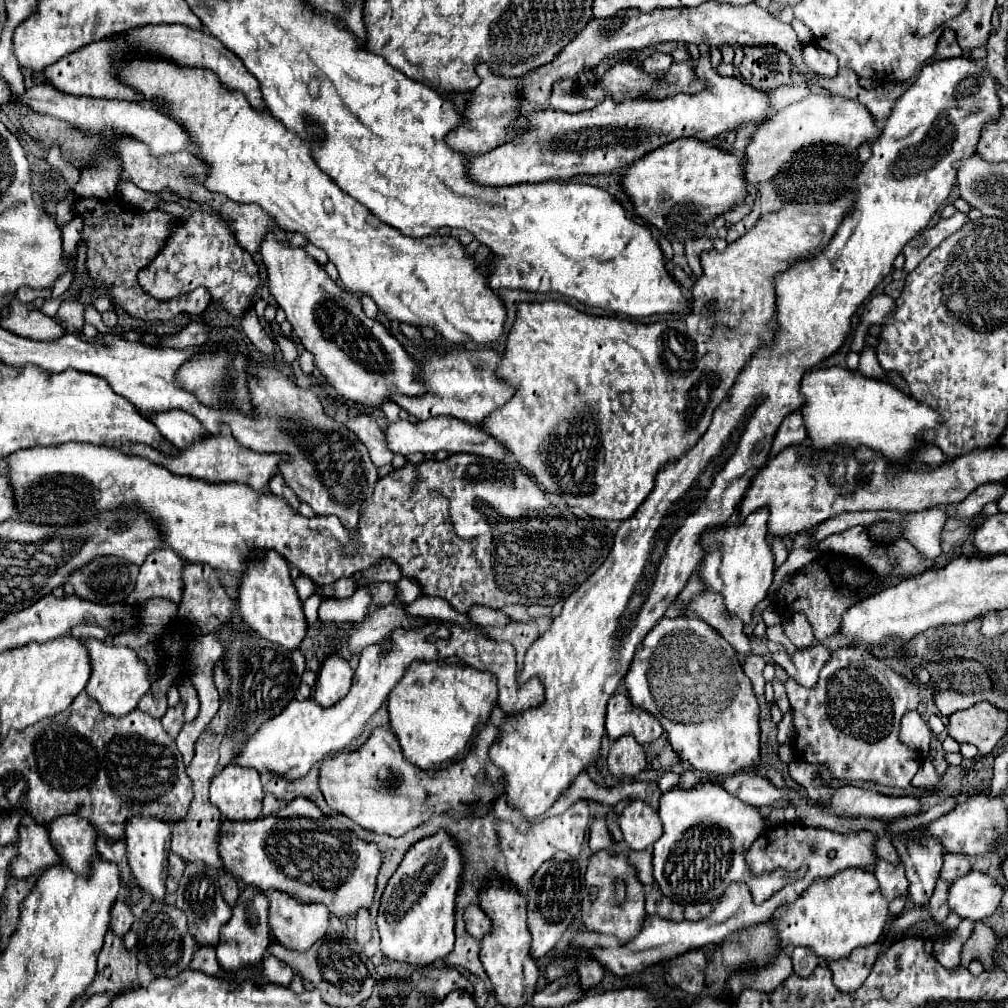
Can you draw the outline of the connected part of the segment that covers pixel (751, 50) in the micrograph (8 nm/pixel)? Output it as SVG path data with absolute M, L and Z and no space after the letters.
M745 47L743 63L739 65L745 83L759 91L773 91L781 85L791 83L793 63L781 49L773 47Z

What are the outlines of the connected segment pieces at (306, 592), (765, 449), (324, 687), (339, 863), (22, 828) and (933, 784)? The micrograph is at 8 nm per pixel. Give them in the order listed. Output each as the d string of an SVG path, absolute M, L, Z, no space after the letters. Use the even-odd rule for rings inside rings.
M303 575L297 577L297 581L295 581L295 589L297 589L297 595L299 595L301 601L305 601L309 595L315 593L315 585L313 585L313 581L307 579L307 577L303 577Z
M961 55L933 61L921 69L917 81L897 99L893 113L885 121L883 133L875 141L873 153L857 177L857 201L845 215L831 243L813 259L799 261L777 277L779 333L773 343L755 351L725 401L715 409L713 421L701 441L657 475L651 495L619 525L607 561L565 601L561 613L553 617L551 627L529 647L517 683L525 685L529 679L537 677L545 689L543 701L523 713L505 715L499 725L499 735L489 747L489 759L503 771L503 795L507 797L509 807L523 813L529 823L535 823L551 809L559 795L563 795L583 771L597 763L601 739L605 735L607 701L625 679L637 645L641 645L645 635L663 619L667 607L677 599L687 585L689 575L701 563L703 549L699 539L705 531L717 531L731 519L751 479L765 465L781 421L803 405L803 397L799 395L803 373L841 347L851 331L853 313L893 271L893 261L903 251L905 243L921 233L939 205L945 203L957 183L955 163L975 153L981 131L987 123L1001 117L1001 109L997 79L987 71L983 61Z
M331 655L323 663L323 667L317 675L313 701L319 703L321 707L335 705L337 701L341 701L349 693L351 679L353 679L353 671L347 665L347 661L339 655Z
M297 797L281 807L277 813L257 819L257 821L223 821L221 827L221 843L219 853L225 869L237 877L239 881L267 893L267 891L283 891L291 897L297 897L301 903L323 903L333 915L347 917L355 915L357 909L369 907L375 893L375 877L381 867L381 853L377 845L365 843L355 837L345 825L333 821L325 815L313 801Z
M25 817L19 825L17 849L19 857L11 863L11 875L15 879L33 877L39 867L53 867L61 863L55 847L49 841L47 827L35 823L31 817Z
M923 759L917 775L913 777L913 787L923 787L923 789L939 789L939 775L933 769L933 763L929 759Z

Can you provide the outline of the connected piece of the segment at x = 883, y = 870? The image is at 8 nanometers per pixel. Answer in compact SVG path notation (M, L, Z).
M879 859L873 873L875 873L875 877L879 881L879 889L887 901L895 899L897 895L907 895L907 879L903 873L903 863L891 865L891 863Z

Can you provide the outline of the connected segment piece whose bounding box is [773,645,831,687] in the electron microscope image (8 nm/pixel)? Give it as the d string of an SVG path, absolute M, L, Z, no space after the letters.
M817 645L817 647L799 649L799 651L795 651L793 657L789 657L787 653L775 653L773 661L779 663L787 671L787 675L791 679L795 679L799 685L813 687L817 683L819 669L829 659L829 655L831 655L831 651L827 647Z

